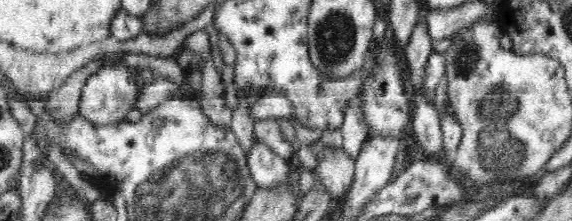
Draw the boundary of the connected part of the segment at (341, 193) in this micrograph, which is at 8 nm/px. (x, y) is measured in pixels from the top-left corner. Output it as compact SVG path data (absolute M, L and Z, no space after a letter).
M321 139L309 147L316 154L316 176L321 180L326 192L329 192L335 201L343 199L353 183L355 162L342 147L334 151L332 147L324 147Z

